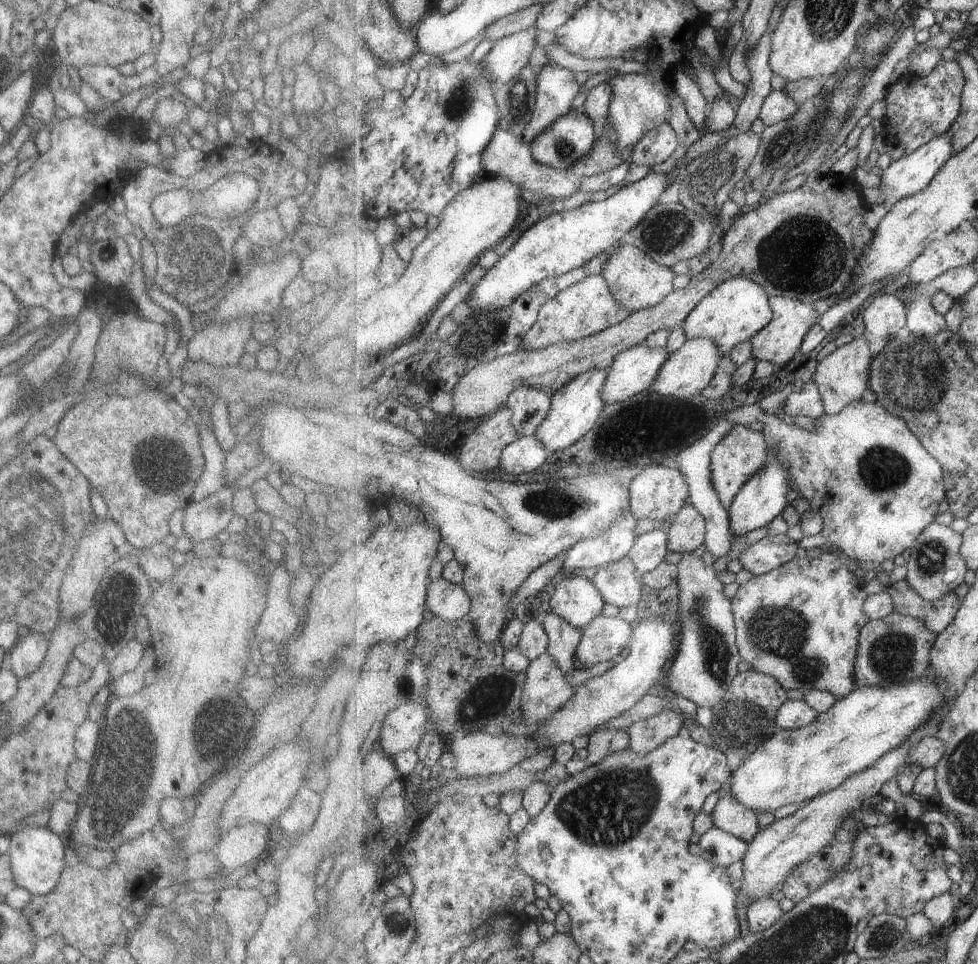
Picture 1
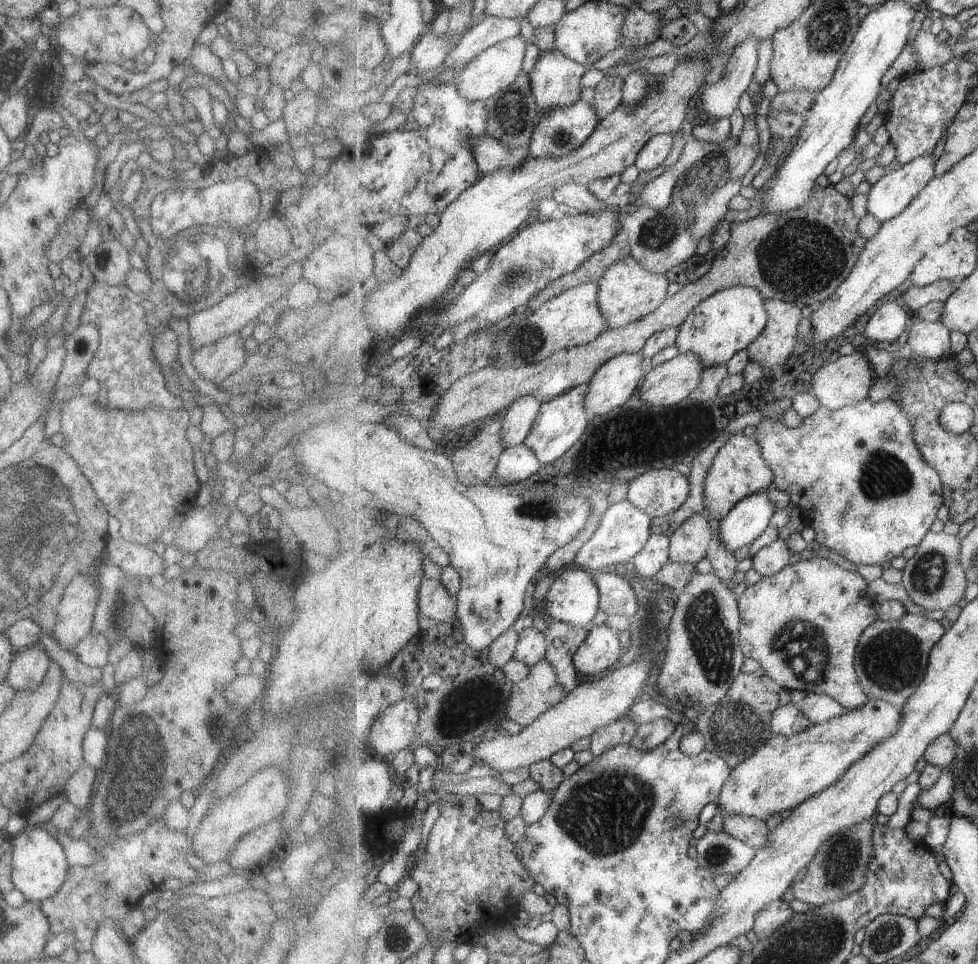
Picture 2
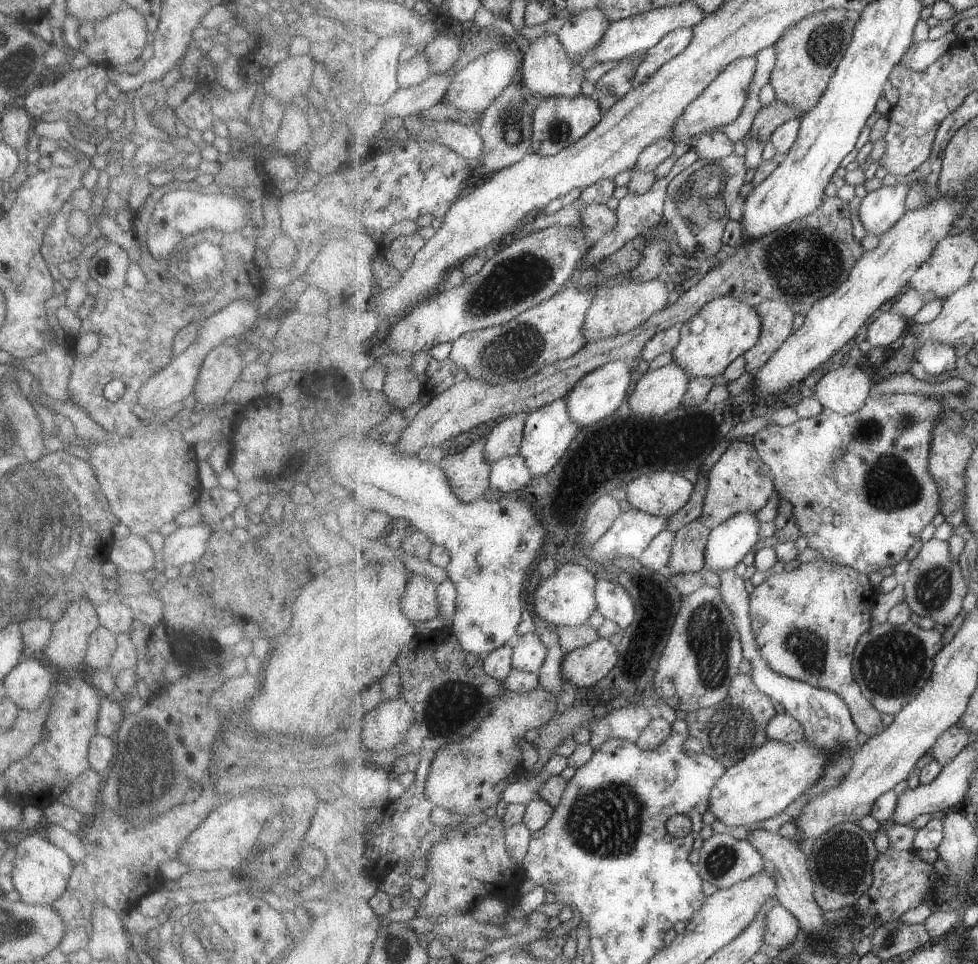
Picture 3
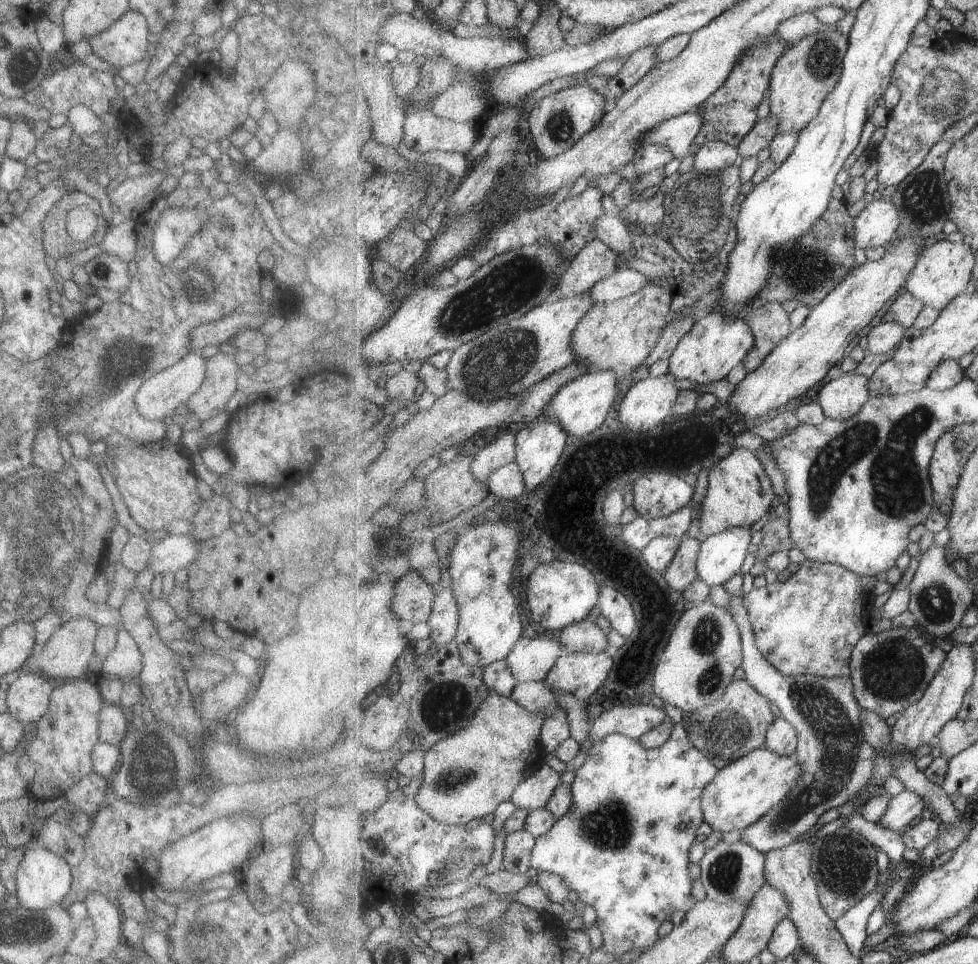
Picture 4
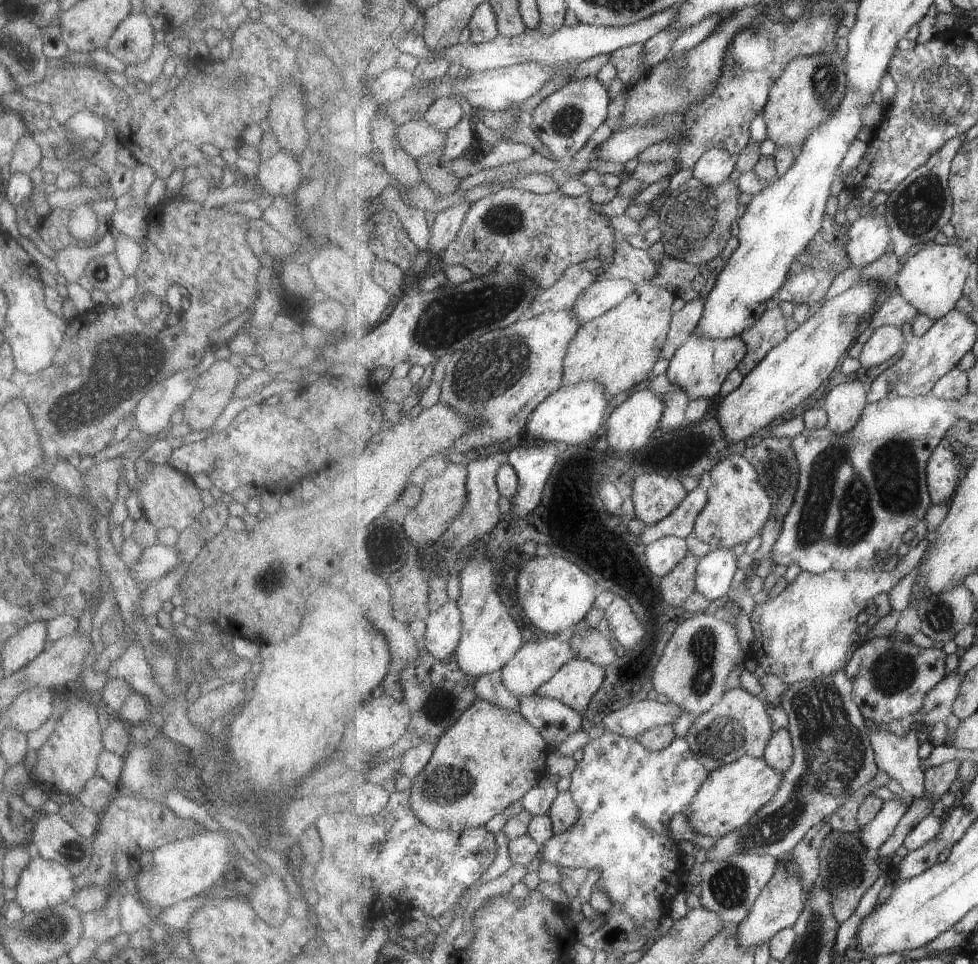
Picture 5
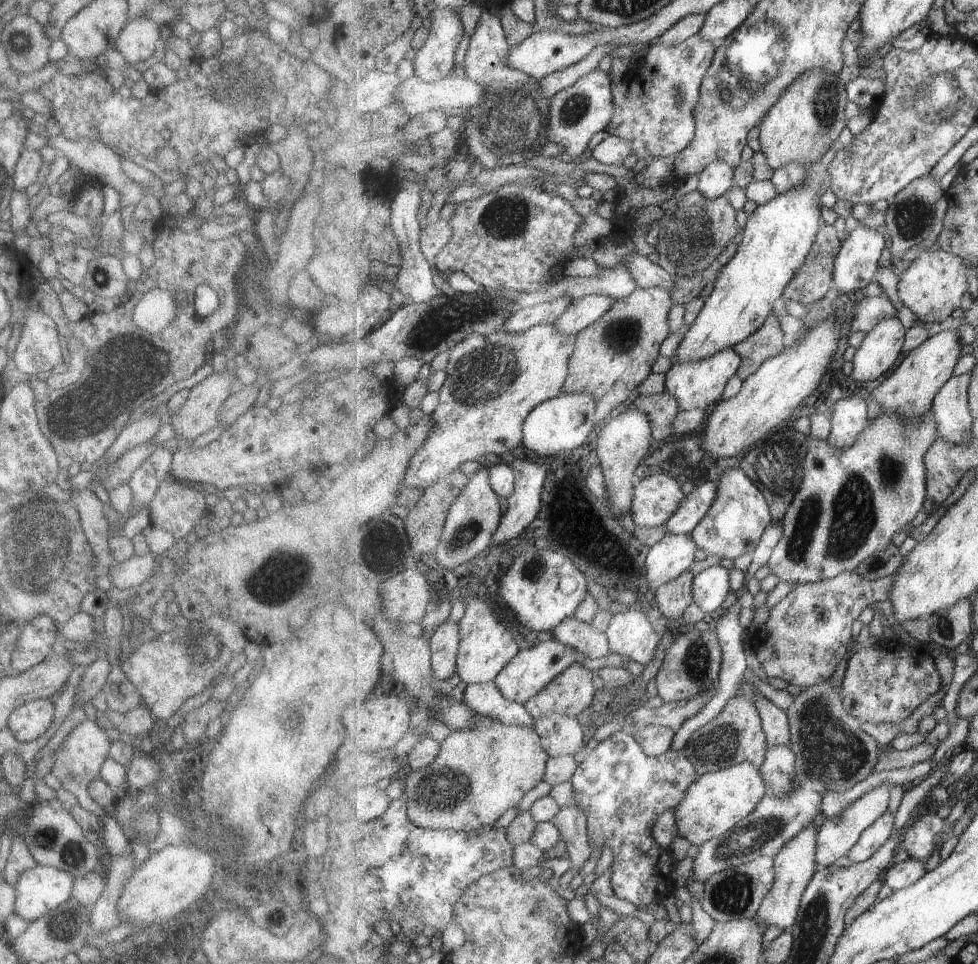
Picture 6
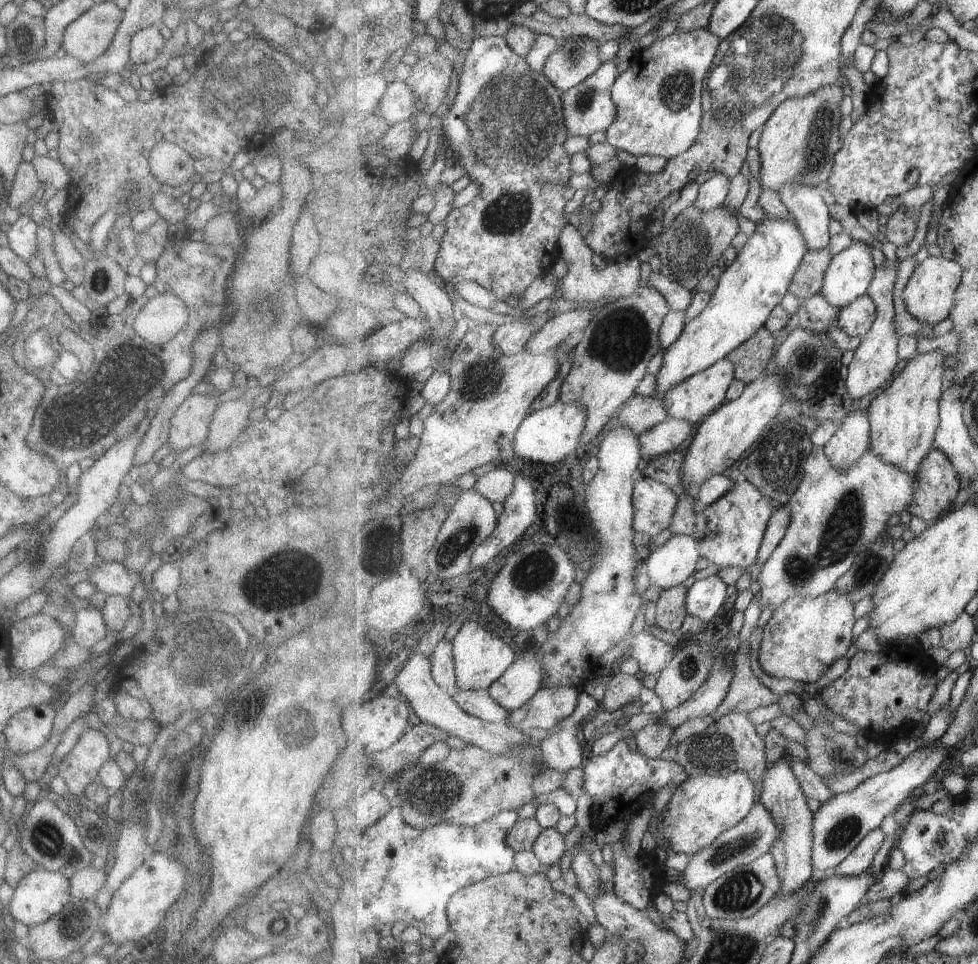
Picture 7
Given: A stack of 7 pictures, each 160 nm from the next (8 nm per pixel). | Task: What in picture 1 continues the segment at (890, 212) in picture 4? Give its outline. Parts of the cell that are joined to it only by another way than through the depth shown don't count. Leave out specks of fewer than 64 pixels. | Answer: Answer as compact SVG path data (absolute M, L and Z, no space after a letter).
M948 131L942 136L933 138L932 142L927 142L921 149L915 150L913 154L904 155L897 161L893 161L884 171L882 178L882 186L880 190L885 194L884 201L889 204L892 210L903 198L908 198L921 190L925 190L937 177L941 168L956 154L956 143L953 142L953 136Z

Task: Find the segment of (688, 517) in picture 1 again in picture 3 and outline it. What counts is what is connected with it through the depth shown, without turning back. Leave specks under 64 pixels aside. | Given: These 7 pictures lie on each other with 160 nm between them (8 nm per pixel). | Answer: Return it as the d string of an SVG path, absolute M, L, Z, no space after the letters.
M701 519L694 520L676 532L676 541L668 573L701 573L706 569L705 549L712 530Z

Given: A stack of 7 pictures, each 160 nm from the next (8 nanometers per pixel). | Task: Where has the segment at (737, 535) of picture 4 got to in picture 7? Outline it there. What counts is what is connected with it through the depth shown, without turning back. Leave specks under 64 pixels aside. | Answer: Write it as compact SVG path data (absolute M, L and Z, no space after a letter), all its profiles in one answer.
M716 574L695 581L688 588L686 598L688 614L706 623L713 620L727 600L727 590L729 590L727 584Z

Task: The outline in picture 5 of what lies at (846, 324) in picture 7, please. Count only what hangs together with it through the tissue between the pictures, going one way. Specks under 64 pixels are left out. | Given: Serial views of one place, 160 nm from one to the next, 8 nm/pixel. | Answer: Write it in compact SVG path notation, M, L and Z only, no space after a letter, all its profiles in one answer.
M901 295L891 296L880 305L878 310L870 318L869 328L873 331L883 325L903 326L919 314L915 306L910 305Z

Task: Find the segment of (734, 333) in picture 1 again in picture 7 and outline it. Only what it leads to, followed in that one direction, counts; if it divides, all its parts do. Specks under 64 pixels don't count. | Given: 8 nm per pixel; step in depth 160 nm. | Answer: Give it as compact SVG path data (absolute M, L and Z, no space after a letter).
M725 357L707 370L693 375L679 386L672 388L662 398L670 416L685 419L697 427L707 416L726 403L727 391L735 379L735 370L735 364Z

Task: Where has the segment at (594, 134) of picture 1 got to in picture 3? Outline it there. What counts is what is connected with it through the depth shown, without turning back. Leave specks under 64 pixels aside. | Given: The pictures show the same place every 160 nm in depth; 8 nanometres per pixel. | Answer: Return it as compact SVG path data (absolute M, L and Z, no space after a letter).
M581 93L575 98L551 97L544 99L533 114L532 151L545 157L559 154L589 134L602 121L604 113L596 96L590 97Z

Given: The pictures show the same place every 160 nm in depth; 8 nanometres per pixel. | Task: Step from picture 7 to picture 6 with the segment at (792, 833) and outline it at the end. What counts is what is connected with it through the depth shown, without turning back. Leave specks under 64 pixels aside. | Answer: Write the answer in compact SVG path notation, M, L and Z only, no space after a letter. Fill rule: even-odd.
M771 746L768 748L765 762L760 766L761 774L767 784L766 796L788 799L794 790L796 781L796 754L791 747ZM814 823L806 826L787 845L781 846L780 853L774 856L776 881L769 894L766 894L765 900L762 902L755 916L759 922L766 924L767 927L774 925L784 931L788 931L797 922L802 896L819 868L819 864L816 861L817 835L818 830Z

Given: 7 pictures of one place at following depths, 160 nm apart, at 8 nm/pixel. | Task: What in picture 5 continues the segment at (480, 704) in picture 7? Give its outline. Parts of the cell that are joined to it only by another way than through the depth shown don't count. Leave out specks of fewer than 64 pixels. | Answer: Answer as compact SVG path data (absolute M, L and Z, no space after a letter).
M501 671L483 675L479 678L475 692L478 699L486 700L495 706L510 711L520 710L520 698L505 686Z

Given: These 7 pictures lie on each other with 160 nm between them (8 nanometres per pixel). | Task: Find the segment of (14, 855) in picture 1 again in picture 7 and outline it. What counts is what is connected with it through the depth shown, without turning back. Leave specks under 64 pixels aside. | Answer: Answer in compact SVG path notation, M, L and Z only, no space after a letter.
M38 867L17 883L8 902L8 911L14 921L32 927L49 920L70 899L68 879L59 871Z

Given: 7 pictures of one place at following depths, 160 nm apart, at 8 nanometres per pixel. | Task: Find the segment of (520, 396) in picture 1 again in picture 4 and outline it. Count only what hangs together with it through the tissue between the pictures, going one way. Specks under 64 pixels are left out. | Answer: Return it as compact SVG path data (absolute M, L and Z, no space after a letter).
M508 427L508 431L496 438L492 444L475 453L472 473L477 477L477 480L487 484L491 473L516 460L517 429Z

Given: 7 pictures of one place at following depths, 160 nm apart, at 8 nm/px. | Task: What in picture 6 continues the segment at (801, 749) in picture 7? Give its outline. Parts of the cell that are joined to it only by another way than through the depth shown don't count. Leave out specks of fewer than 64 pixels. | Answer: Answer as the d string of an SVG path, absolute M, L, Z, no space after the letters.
M759 692L756 693L754 702L760 711L764 731L768 736L767 747L777 745L790 747L792 734L788 711L777 708Z

